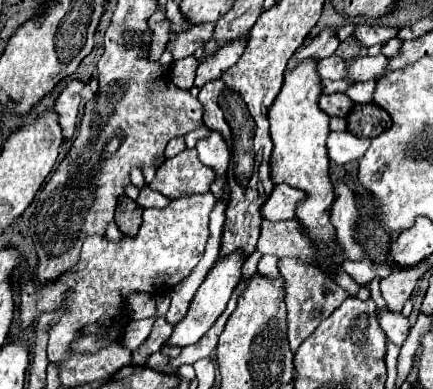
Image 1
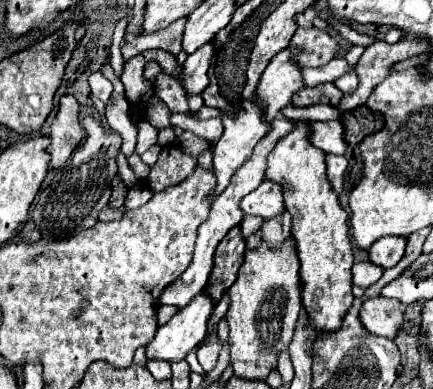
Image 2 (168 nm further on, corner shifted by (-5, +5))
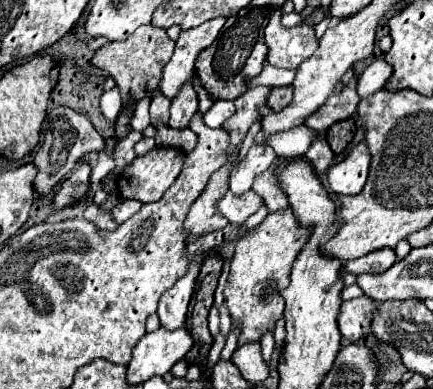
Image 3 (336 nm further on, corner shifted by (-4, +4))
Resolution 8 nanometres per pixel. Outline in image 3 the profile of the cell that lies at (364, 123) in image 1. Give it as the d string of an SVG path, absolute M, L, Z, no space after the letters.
M345 119L345 121L339 121L337 125L331 125L331 129L327 129L327 133L325 133L325 139L327 139L331 151L337 155L347 149L353 135L355 135L355 121Z

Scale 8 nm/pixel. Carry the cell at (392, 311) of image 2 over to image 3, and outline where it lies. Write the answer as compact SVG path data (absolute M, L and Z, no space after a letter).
M365 295L343 301L339 309L339 317L337 317L341 335L349 339L351 343L357 343L361 337L365 337L369 333L371 315L375 313L375 309L377 309L375 303L369 301Z

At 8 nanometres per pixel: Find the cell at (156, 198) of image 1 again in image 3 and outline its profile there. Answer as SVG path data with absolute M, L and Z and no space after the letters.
M129 199L129 201L119 201L119 203L113 207L111 215L113 215L113 221L121 225L121 223L125 223L129 217L133 217L139 209L141 209L141 203L139 203L139 201L133 201L133 199Z

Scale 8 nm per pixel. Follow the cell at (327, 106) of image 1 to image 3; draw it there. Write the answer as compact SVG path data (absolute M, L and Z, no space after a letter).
M277 87L277 89L273 89L273 91L269 93L269 97L267 97L267 107L277 113L277 111L285 109L291 99L293 99L293 89L291 89L291 87Z

